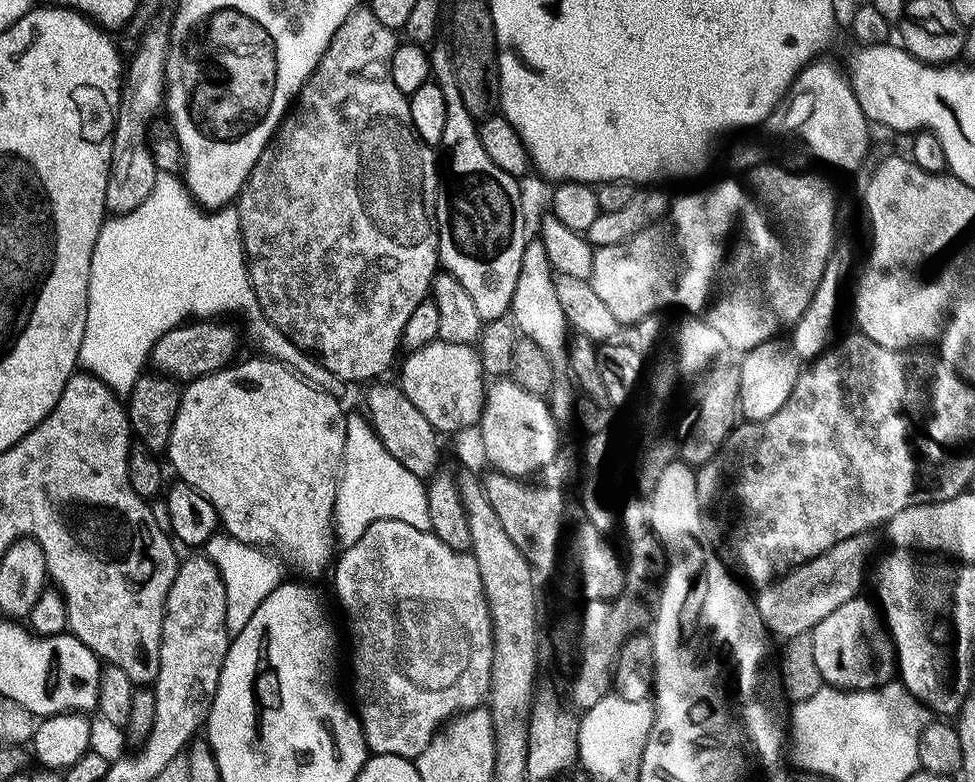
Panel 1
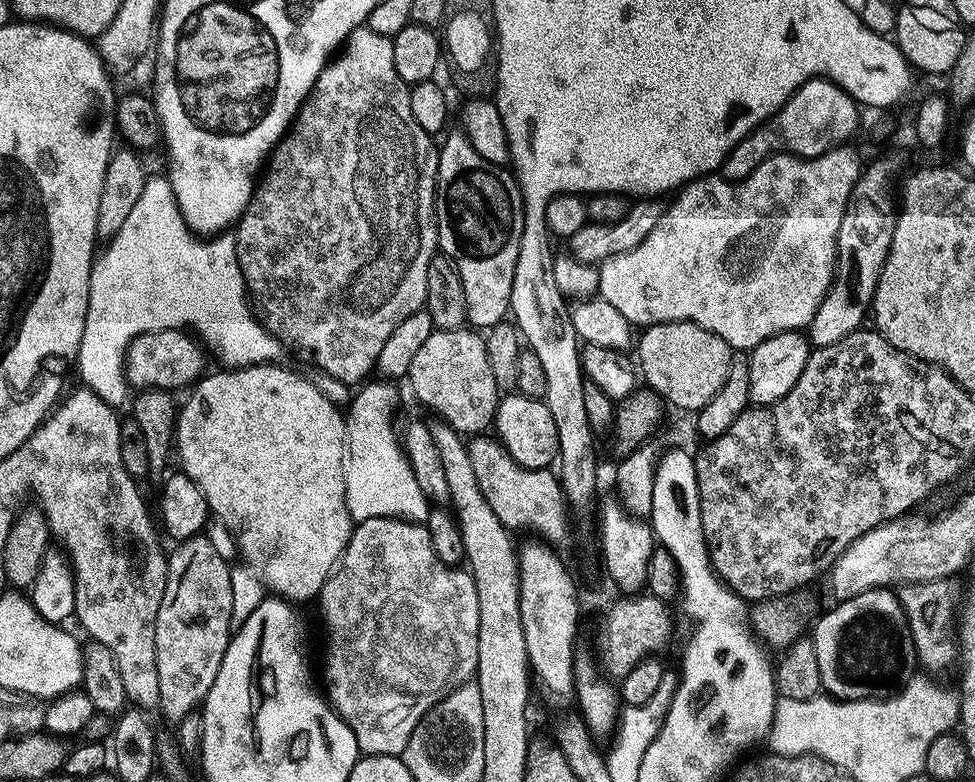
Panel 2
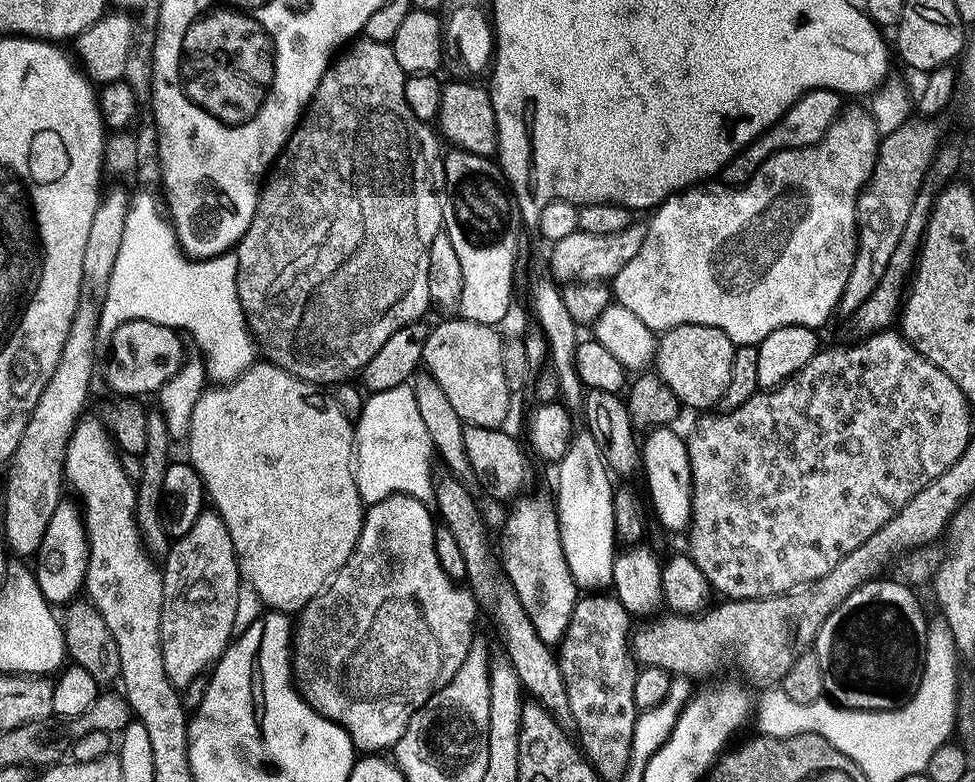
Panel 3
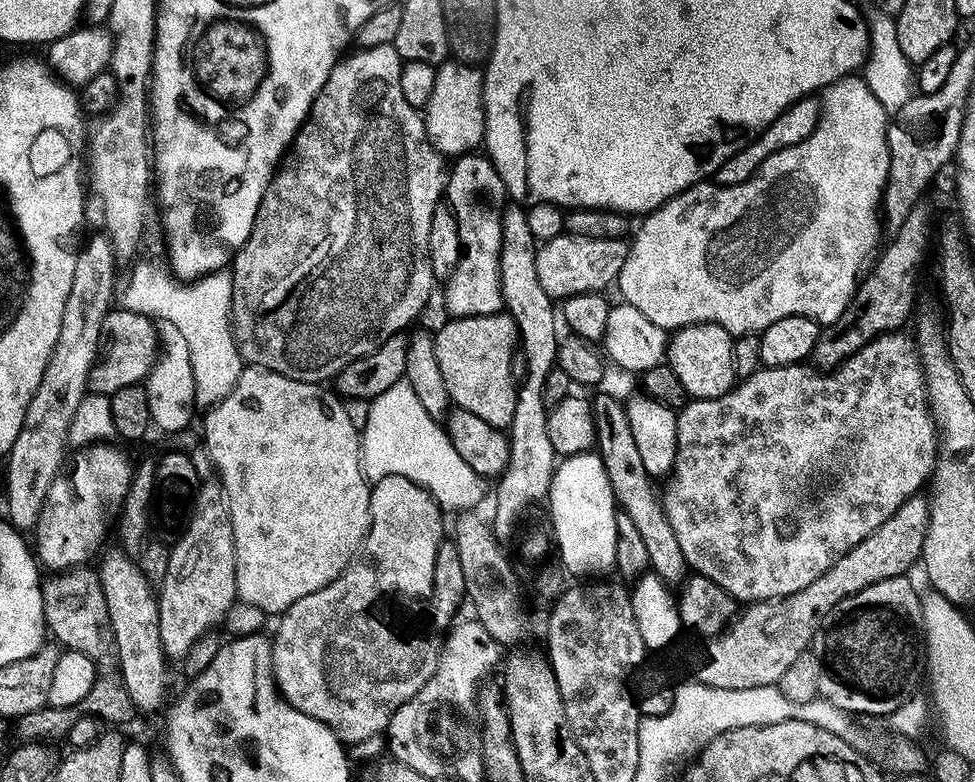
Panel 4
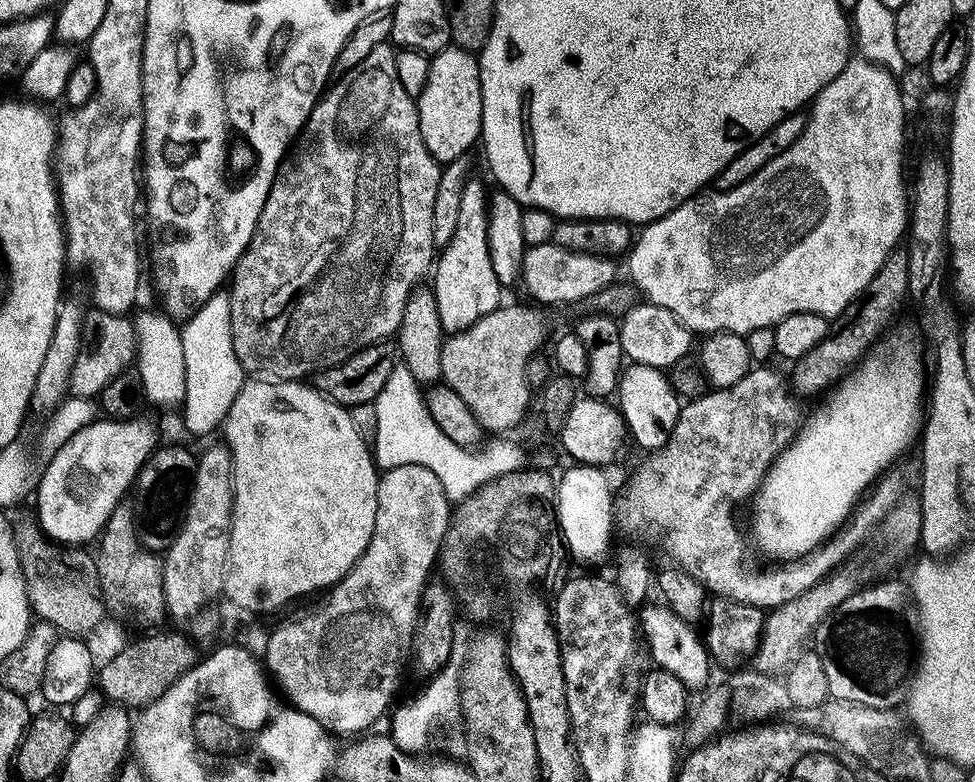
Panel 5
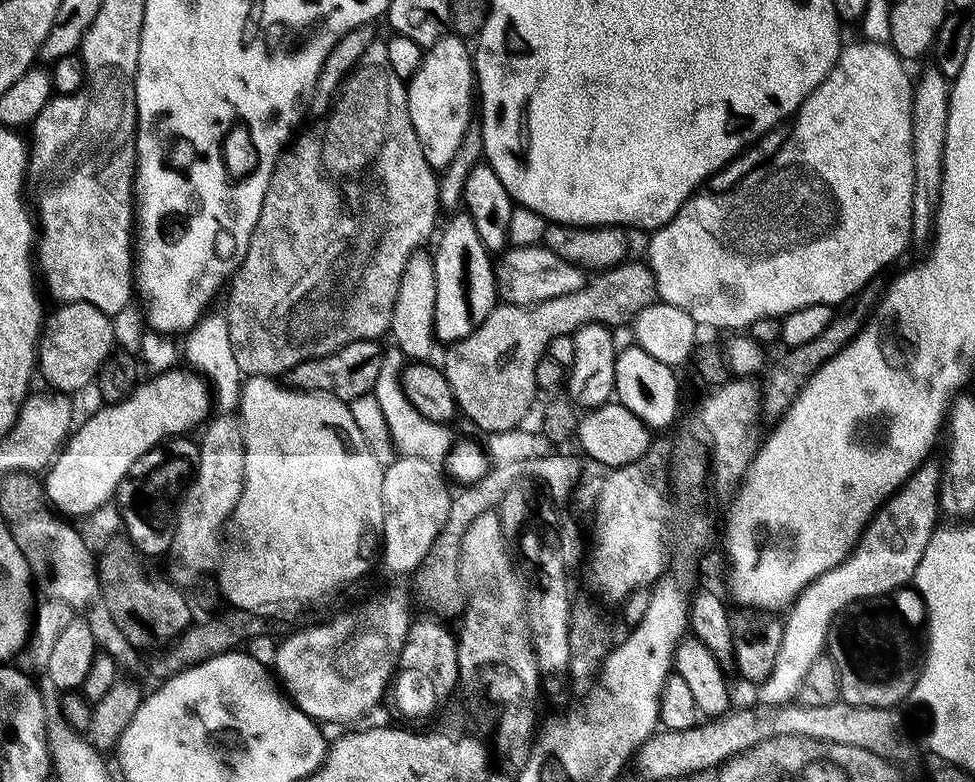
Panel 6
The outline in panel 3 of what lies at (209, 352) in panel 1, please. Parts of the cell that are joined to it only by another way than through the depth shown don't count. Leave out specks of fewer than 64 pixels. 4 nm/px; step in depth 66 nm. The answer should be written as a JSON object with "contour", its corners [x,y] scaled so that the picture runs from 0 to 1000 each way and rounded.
{"contour":[[[130,409],[115,425],[115,451],[107,471],[107,486],[119,500],[120,508],[151,508],[151,501],[160,504],[165,494],[185,471],[187,449],[186,431],[177,421],[153,409]]]}

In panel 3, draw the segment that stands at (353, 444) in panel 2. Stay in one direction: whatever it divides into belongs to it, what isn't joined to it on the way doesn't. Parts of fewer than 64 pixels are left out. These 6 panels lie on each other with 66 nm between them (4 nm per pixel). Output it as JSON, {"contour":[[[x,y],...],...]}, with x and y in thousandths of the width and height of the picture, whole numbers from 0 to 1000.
{"contour":[[[418,491],[404,494],[404,499],[392,499],[381,503],[374,510],[369,531],[363,537],[363,602],[369,638],[374,646],[387,645],[394,636],[403,632],[438,636],[441,629],[439,614],[439,592],[445,588],[445,572],[441,554],[433,540],[426,513],[424,497]]]}

